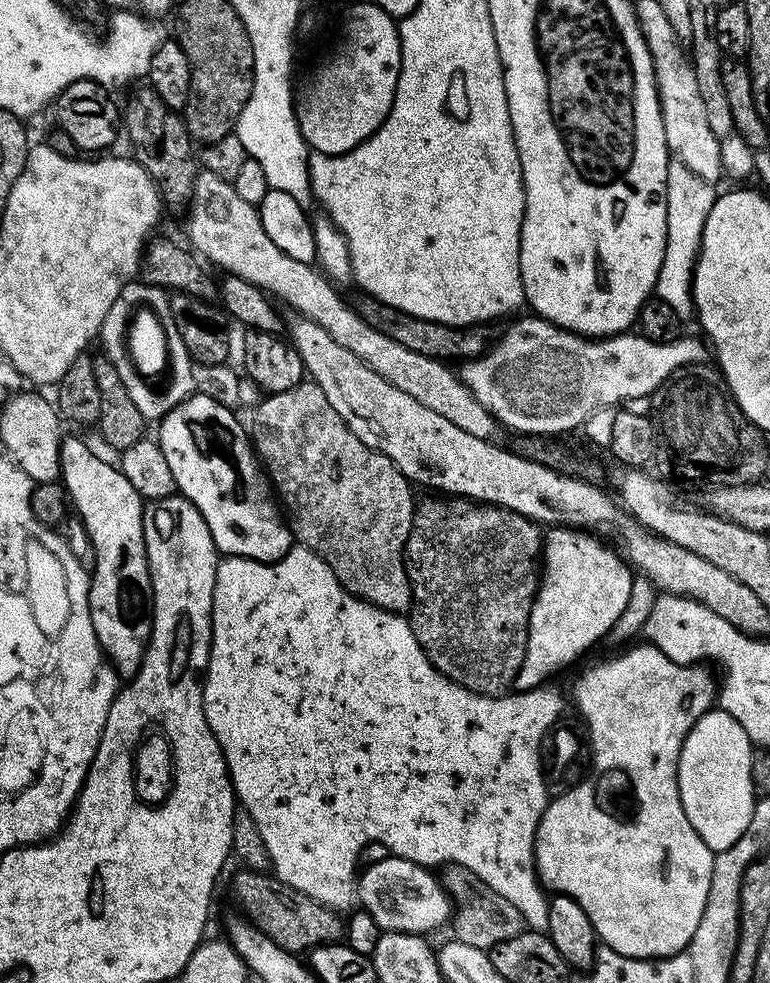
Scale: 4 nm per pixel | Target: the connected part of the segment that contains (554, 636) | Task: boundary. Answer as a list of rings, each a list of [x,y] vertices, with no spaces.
[[[556,526],[544,534],[541,580],[527,627],[527,654],[512,683],[515,692],[532,692],[547,676],[576,661],[600,638],[611,633],[630,600],[634,574],[628,562],[608,550],[599,537]]]

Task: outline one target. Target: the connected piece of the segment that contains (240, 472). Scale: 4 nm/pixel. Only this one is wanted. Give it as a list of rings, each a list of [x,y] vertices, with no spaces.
[[[195,394],[189,397],[188,400],[182,401],[177,408],[170,410],[165,414],[164,418],[159,421],[158,427],[160,427],[160,436],[158,435],[158,443],[162,450],[162,454],[166,454],[166,463],[170,465],[170,474],[174,474],[176,492],[186,497],[202,514],[206,526],[214,538],[214,546],[216,547],[217,553],[223,554],[224,556],[241,556],[247,560],[257,560],[263,564],[274,564],[277,560],[281,560],[281,558],[294,547],[292,529],[288,527],[285,517],[278,507],[277,497],[274,495],[274,489],[267,475],[262,474],[262,468],[258,463],[258,457],[254,451],[253,445],[250,443],[249,433],[246,431],[245,425],[243,428],[243,426],[236,421],[235,415],[237,415],[237,413],[233,411],[233,409],[227,408],[225,405],[220,405],[214,398]]]

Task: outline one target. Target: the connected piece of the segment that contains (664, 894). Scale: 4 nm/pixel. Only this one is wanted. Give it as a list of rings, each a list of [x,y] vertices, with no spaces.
[[[640,642],[637,648],[628,648],[621,656],[612,656],[593,668],[588,668],[576,680],[572,688],[572,696],[580,707],[580,716],[588,723],[586,728],[586,740],[590,745],[590,764],[596,772],[583,777],[568,792],[561,796],[549,799],[546,810],[538,822],[536,841],[534,842],[534,858],[536,859],[536,876],[541,885],[549,893],[569,896],[586,910],[586,918],[594,926],[599,943],[626,958],[640,960],[662,960],[670,956],[683,953],[689,942],[694,938],[694,930],[698,930],[698,922],[702,919],[702,910],[706,910],[706,894],[710,894],[710,874],[714,870],[716,857],[698,838],[698,830],[690,826],[690,818],[686,818],[686,810],[682,810],[682,798],[678,790],[678,762],[682,754],[682,746],[698,718],[702,714],[713,711],[718,700],[718,680],[707,672],[704,666],[689,666],[686,664],[675,664],[662,650],[658,650],[653,644]]]

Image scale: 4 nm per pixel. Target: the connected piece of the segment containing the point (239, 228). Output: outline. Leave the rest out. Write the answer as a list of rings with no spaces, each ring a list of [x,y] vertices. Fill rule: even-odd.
[[[201,169],[193,179],[193,191],[190,196],[190,216],[188,224],[186,224],[187,241],[191,249],[200,255],[206,262],[207,260],[214,265],[224,269],[227,275],[233,275],[243,278],[251,284],[258,285],[269,295],[276,294],[280,299],[284,300],[288,305],[292,306],[292,310],[301,316],[310,318],[311,321],[317,322],[318,326],[322,326],[330,338],[334,342],[343,346],[354,354],[357,361],[366,364],[381,381],[392,384],[402,390],[406,394],[410,394],[412,398],[418,400],[420,404],[424,404],[427,408],[436,411],[436,413],[444,416],[449,422],[453,422],[455,426],[459,426],[462,430],[478,436],[484,440],[493,439],[495,437],[498,422],[486,410],[477,398],[473,396],[473,392],[463,382],[455,382],[456,384],[446,384],[446,368],[447,365],[440,360],[426,358],[425,355],[417,354],[414,350],[409,350],[406,346],[402,346],[400,342],[395,342],[394,338],[389,338],[381,331],[375,330],[361,319],[359,313],[345,304],[341,296],[337,293],[337,287],[319,269],[311,264],[298,262],[292,256],[288,256],[286,252],[276,246],[276,243],[263,228],[263,219],[259,215],[259,209],[248,202],[243,201],[239,197],[235,185],[222,178],[218,178],[216,174]]]

